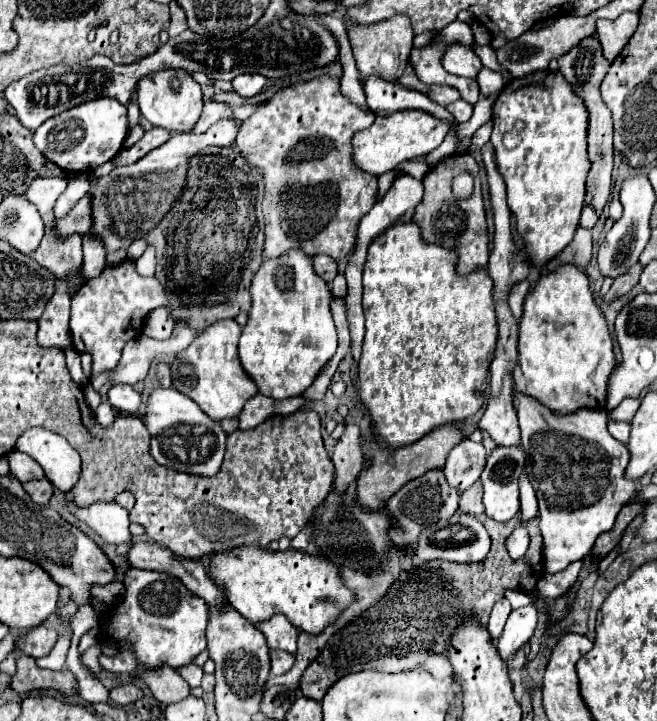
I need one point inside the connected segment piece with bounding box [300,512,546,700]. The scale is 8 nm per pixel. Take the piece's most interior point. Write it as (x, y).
(423, 608)

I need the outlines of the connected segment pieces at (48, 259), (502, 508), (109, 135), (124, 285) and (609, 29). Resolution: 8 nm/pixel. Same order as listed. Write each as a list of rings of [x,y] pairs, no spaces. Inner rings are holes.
[[[54,220],[46,222],[42,244],[34,250],[32,258],[56,276],[70,272],[82,264],[82,238],[78,234],[58,236]]]
[[[496,446],[482,472],[486,514],[498,522],[510,520],[520,510],[518,480],[524,472],[526,456],[520,446]]]
[[[96,98],[40,124],[34,130],[34,146],[58,168],[72,174],[90,174],[120,152],[124,136],[128,136],[126,106],[112,98]]]
[[[130,258],[122,260],[116,266],[106,266],[100,272],[100,276],[96,276],[96,278],[88,278],[71,300],[70,330],[71,336],[74,336],[82,344],[82,350],[86,350],[86,352],[92,354],[92,358],[94,358],[94,362],[92,362],[94,374],[116,368],[124,344],[130,342],[130,340],[136,340],[140,336],[144,318],[154,308],[168,306],[168,302],[170,302],[170,296],[164,290],[164,286],[158,282],[158,278],[156,276],[150,276],[150,278],[140,276],[136,272],[136,262],[130,260]]]
[[[624,12],[616,20],[600,20],[598,22],[598,40],[602,44],[602,52],[606,60],[614,60],[620,50],[628,44],[630,36],[634,34],[638,26],[638,14],[636,12]]]

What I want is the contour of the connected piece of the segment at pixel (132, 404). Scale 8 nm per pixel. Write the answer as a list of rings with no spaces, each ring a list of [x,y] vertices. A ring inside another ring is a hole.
[[[116,384],[108,390],[110,404],[126,414],[136,414],[142,406],[142,392],[130,384]]]

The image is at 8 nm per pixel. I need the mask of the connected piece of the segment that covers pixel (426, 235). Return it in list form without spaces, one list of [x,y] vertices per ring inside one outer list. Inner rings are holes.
[[[470,154],[462,156],[450,156],[442,160],[438,166],[434,166],[426,178],[424,178],[424,198],[414,210],[412,222],[416,222],[422,230],[422,238],[432,244],[442,244],[446,248],[452,248],[458,252],[458,272],[468,274],[480,266],[488,264],[490,258],[490,240],[488,240],[488,226],[486,226],[486,214],[482,204],[482,192],[480,192],[480,178],[478,178],[478,164]],[[460,172],[470,172],[476,178],[474,194],[466,202],[458,202],[452,196],[450,184],[452,178]]]

